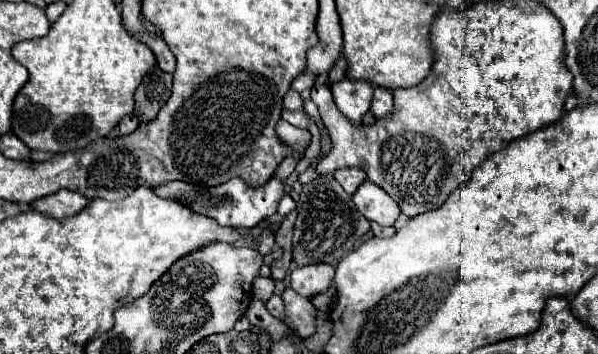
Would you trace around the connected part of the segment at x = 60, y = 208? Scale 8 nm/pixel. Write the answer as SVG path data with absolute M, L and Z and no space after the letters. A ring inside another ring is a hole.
M60 190L56 194L50 194L50 196L44 196L36 202L32 202L30 208L36 212L42 212L42 214L48 214L50 218L68 218L68 216L80 212L86 204L88 204L88 200L82 194L70 192L70 190Z

